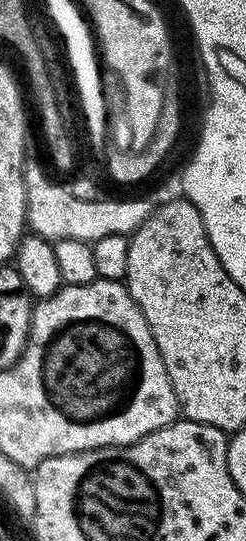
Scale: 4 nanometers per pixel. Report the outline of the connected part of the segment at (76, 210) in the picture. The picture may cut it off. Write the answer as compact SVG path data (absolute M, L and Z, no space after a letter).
M34 162L23 169L27 187L27 222L26 227L42 240L52 242L61 238L77 238L94 242L109 234L127 236L141 227L143 221L151 215L153 204L147 200L105 200L81 201L75 198L67 186L54 184L43 173L43 168Z

